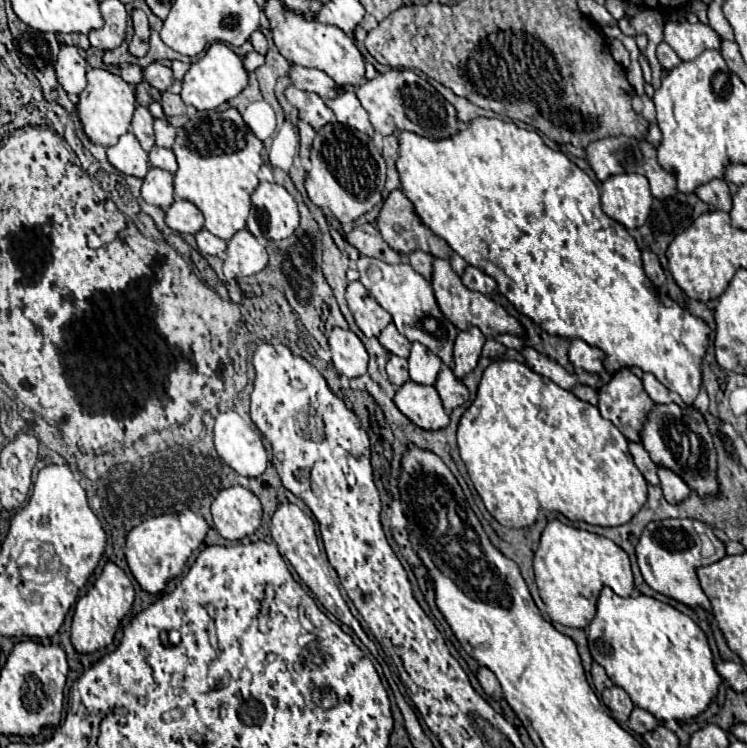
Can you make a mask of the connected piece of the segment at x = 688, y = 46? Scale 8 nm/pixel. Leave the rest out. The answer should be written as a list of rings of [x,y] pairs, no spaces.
[[[667,21],[663,27],[663,41],[683,59],[691,61],[705,49],[719,49],[721,37],[703,23]]]

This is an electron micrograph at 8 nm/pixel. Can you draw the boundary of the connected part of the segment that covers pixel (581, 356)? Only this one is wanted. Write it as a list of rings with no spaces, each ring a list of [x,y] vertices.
[[[573,339],[569,347],[569,361],[577,369],[585,369],[591,373],[603,371],[603,353],[597,347],[587,345],[583,339]]]

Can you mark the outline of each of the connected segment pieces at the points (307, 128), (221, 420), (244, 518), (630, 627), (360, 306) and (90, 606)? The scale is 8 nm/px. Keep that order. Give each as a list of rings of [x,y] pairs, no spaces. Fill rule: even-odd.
[[[299,121],[299,137],[301,137],[301,159],[303,161],[309,161],[309,155],[311,155],[311,143],[315,139],[315,131],[309,123],[305,121]]]
[[[235,411],[219,413],[215,419],[215,447],[219,457],[245,477],[259,477],[267,469],[267,451],[261,435],[253,431]]]
[[[241,485],[223,489],[211,505],[217,531],[229,541],[239,541],[259,529],[259,509],[259,499]]]
[[[603,587],[597,601],[597,615],[589,625],[589,649],[593,659],[605,667],[609,679],[623,687],[637,707],[649,711],[659,721],[689,721],[703,713],[719,693],[721,677],[715,671],[707,635],[685,613],[653,597],[641,593],[619,597],[609,587]]]
[[[361,281],[349,283],[345,297],[355,323],[365,333],[365,337],[379,337],[379,333],[391,323],[391,315],[375,301]]]
[[[107,563],[97,581],[93,583],[93,587],[75,605],[75,615],[71,623],[71,643],[77,649],[77,653],[95,653],[111,645],[117,627],[133,607],[133,601],[135,589],[131,579],[123,573],[123,569],[119,569],[113,563]]]

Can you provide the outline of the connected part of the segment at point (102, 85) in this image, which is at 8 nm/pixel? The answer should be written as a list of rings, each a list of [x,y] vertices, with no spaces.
[[[87,69],[87,87],[79,95],[77,103],[79,119],[83,123],[85,135],[95,143],[103,147],[111,147],[119,141],[119,137],[127,131],[131,131],[131,119],[135,111],[135,87],[125,83],[119,75],[105,71],[105,69]]]

